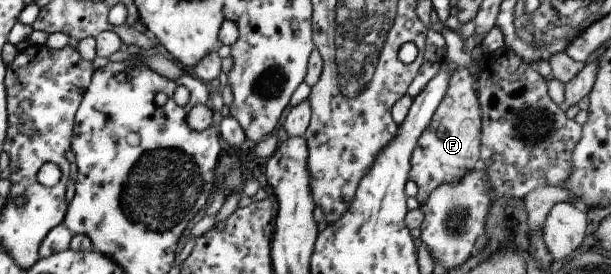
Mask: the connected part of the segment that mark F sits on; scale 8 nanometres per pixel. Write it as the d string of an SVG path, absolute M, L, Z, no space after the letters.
M458 67L449 75L446 91L439 101L428 127L422 131L422 135L416 141L416 147L410 157L410 171L408 171L408 180L413 181L417 187L416 201L424 203L428 195L442 183L456 183L464 171L472 169L479 165L479 145L481 132L481 111L476 97L476 77L472 78L468 67Z

